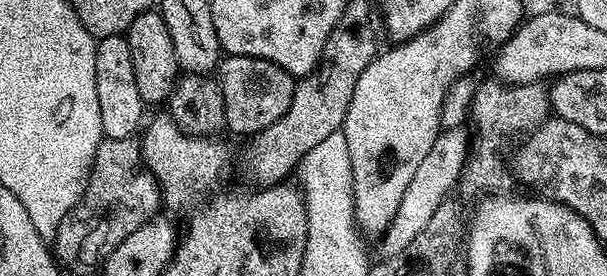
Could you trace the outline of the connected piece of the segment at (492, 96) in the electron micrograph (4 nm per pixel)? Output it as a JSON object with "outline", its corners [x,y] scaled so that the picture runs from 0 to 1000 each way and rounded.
{"outline":[[[807,283],[799,290],[779,333],[779,380],[773,391],[773,420],[779,431],[776,446],[776,533],[773,576],[766,583],[763,627],[763,681],[773,696],[792,696],[791,703],[819,703],[837,652],[842,652],[842,623],[832,609],[832,547],[839,536],[839,493],[863,496],[880,467],[890,460],[896,435],[906,431],[908,373],[904,341],[896,301],[883,304],[835,304],[830,290]]]}

